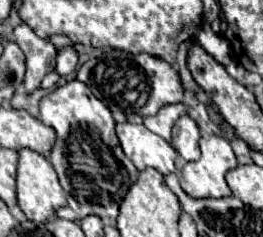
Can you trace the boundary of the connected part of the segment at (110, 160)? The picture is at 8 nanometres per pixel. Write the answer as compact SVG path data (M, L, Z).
M71 80L41 100L39 120L55 130L55 144L51 148L49 162L59 176L69 208L77 214L77 220L89 214L117 218L119 204L135 184L139 172L119 146L115 120L109 108L105 108L105 104L101 104L85 84Z

